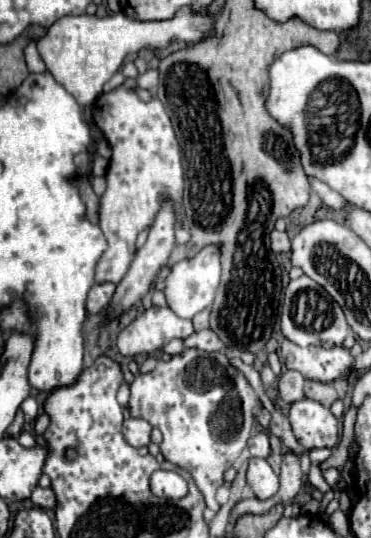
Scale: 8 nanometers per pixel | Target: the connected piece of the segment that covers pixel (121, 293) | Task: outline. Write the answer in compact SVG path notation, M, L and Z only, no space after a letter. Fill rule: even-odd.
M165 202L163 208L161 208L161 212L159 212L157 218L155 218L151 230L149 230L149 238L147 238L145 246L143 246L141 250L137 250L135 260L131 262L129 272L127 272L125 278L117 284L117 290L115 290L113 300L111 300L111 310L113 310L113 314L121 314L121 312L129 310L133 304L137 304L137 302L149 292L149 288L151 288L157 272L165 266L171 250L175 248L175 236L173 236L173 234L175 234L175 216L173 216L171 204Z

